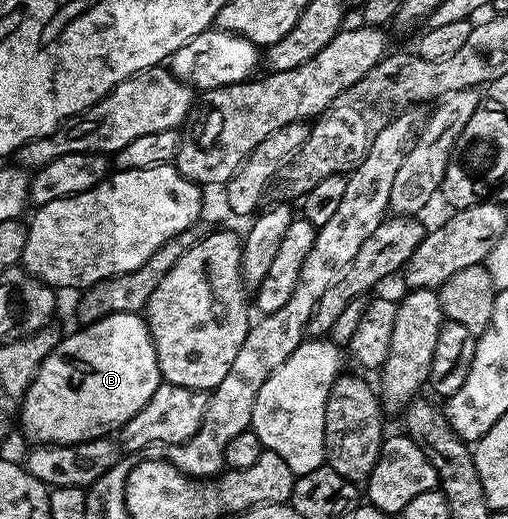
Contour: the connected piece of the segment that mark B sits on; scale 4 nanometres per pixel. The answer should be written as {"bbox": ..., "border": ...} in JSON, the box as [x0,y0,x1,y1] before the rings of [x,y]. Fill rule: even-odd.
{"bbox":[20,313,163,445],"border":[[[117,313],[116,315],[108,315],[91,325],[79,328],[77,331],[79,333],[70,333],[67,337],[65,334],[59,340],[57,347],[42,360],[36,375],[32,379],[32,383],[28,387],[28,391],[22,396],[20,425],[22,421],[22,429],[26,432],[26,437],[30,440],[30,443],[39,445],[79,445],[81,441],[91,441],[97,437],[113,434],[113,429],[114,432],[121,430],[122,425],[128,419],[132,419],[132,415],[136,415],[136,411],[143,409],[148,403],[148,399],[152,399],[152,394],[156,392],[156,387],[163,384],[160,363],[156,359],[156,347],[154,346],[150,329],[146,326],[145,316],[137,313]]]}

